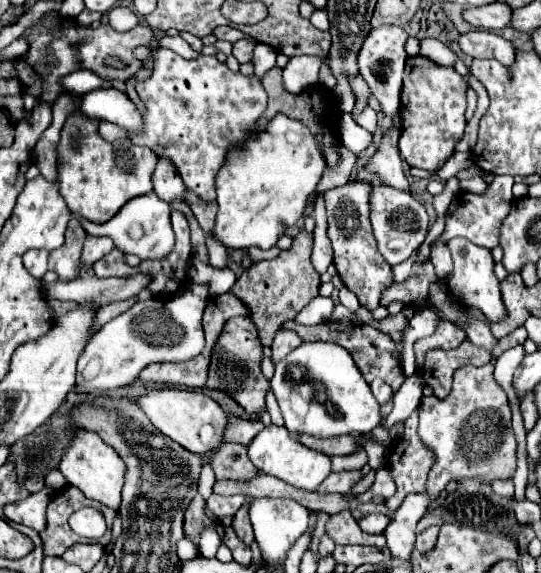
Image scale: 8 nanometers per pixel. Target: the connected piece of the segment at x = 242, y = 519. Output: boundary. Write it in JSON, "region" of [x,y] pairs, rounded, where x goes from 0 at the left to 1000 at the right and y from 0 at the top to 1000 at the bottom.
{"region":[[[445,885],[442,895],[434,895],[427,920],[434,923],[438,937],[442,937],[457,955],[464,955],[464,948],[468,948],[468,923],[464,923],[464,913],[460,913],[457,885]]]}

